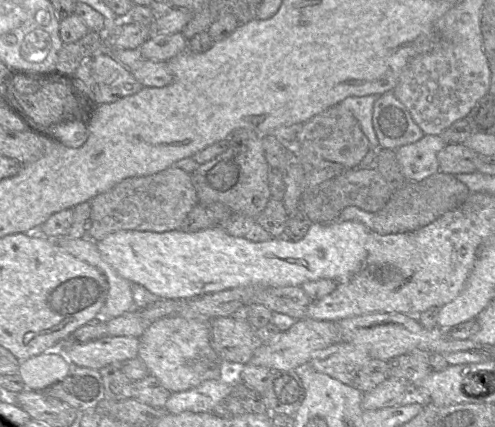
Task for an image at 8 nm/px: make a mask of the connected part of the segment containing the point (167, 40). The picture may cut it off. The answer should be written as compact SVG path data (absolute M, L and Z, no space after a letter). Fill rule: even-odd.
M182 32L149 38L140 47L144 59L168 61L176 55L187 51L188 41Z

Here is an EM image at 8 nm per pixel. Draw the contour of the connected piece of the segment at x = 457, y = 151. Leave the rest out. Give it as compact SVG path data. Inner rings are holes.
M463 143L446 144L437 154L439 171L452 175L473 173L476 171L478 155Z

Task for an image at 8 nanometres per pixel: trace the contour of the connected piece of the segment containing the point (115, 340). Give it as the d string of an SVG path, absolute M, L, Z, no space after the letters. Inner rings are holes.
M104 336L86 343L64 343L56 351L61 352L72 365L99 370L106 365L138 357L139 344L140 340L136 337Z

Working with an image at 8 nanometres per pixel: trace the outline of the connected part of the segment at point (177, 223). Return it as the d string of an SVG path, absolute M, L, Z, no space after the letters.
M175 166L151 175L127 178L89 202L91 228L88 239L94 242L124 230L168 232L181 229L186 216L199 203L191 174Z

